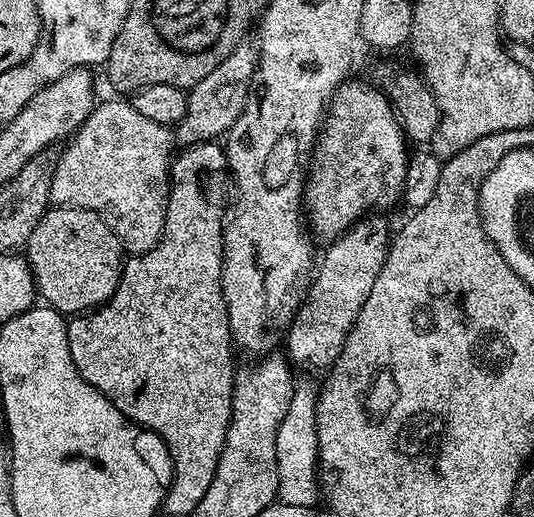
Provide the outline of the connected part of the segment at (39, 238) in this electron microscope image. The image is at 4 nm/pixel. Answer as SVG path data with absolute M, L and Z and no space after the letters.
M71 205L47 209L40 223L32 227L24 256L34 276L37 296L63 315L82 315L105 305L122 278L122 243L102 216L91 209Z

